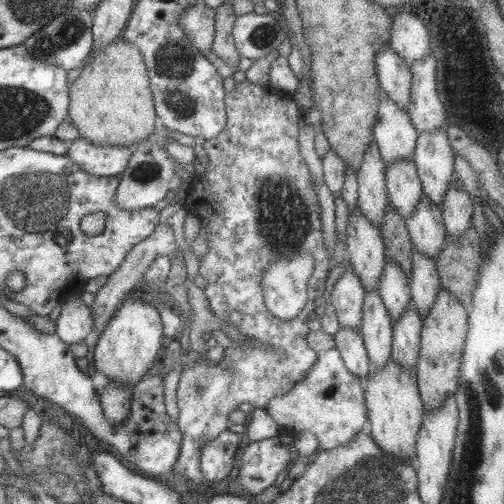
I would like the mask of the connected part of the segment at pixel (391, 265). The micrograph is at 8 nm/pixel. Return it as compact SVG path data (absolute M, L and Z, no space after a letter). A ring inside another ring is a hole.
M387 262L380 276L378 291L390 317L392 317L392 326L400 319L404 309L412 305L411 288L408 275L404 269L396 262Z

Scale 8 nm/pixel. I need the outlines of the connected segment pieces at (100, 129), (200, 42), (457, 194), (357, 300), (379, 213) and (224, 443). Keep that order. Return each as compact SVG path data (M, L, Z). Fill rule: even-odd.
M122 36L112 40L98 56L84 66L71 86L71 122L80 130L80 137L98 146L136 145L155 132L155 106L148 78L148 69L141 51Z
M199 1L179 15L178 24L192 45L203 54L211 50L215 38L215 12Z
M450 184L448 191L444 193L441 206L445 229L450 239L458 239L466 233L472 222L473 208L474 202L468 193Z
M351 265L340 275L333 288L328 291L328 301L332 303L339 320L340 329L358 329L362 323L362 311L366 289Z
M376 141L368 145L368 152L357 172L359 184L358 204L370 223L380 230L388 208L389 198L386 186L386 163L382 160Z
M229 426L215 439L204 445L200 457L200 471L203 478L212 483L221 482L236 467L236 454L243 434L230 431Z

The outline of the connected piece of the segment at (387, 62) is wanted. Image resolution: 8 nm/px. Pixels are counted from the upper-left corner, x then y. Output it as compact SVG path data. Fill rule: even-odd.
M389 43L379 51L375 62L381 90L406 112L410 103L410 87L412 87L410 66L391 50Z

